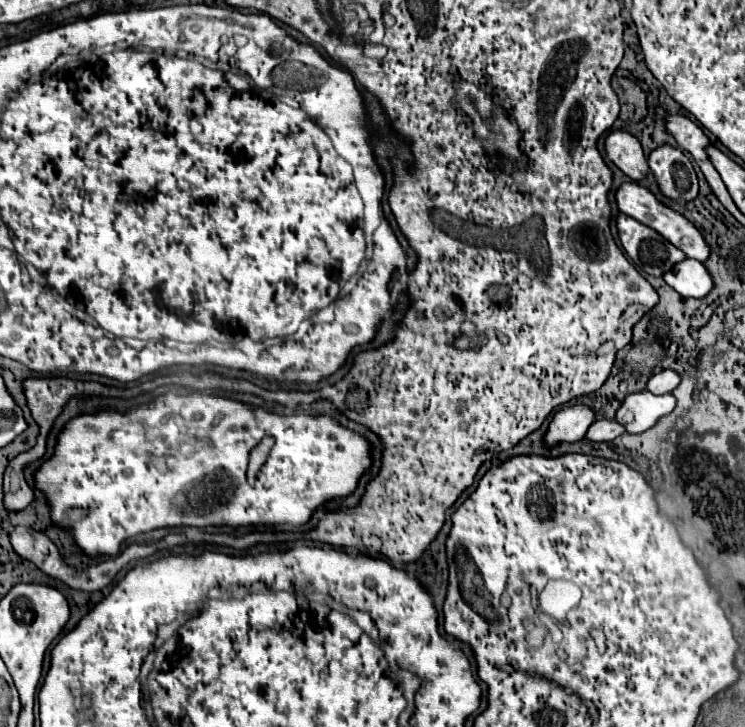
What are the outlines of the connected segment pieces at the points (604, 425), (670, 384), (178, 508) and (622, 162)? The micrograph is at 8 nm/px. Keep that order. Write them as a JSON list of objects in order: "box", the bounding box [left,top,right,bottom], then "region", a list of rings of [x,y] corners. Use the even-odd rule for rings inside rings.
[{"box":[586,420,624,442],"region":[[[596,420],[588,432],[586,432],[586,440],[590,442],[612,442],[614,438],[622,436],[624,434],[624,428],[622,424],[614,422],[614,420]]]},{"box":[646,370,680,394],"region":[[[662,370],[658,374],[654,374],[648,384],[646,384],[646,390],[650,390],[652,394],[668,394],[672,392],[676,386],[680,384],[680,376],[672,370]]]},{"box":[36,392,370,556],"region":[[[170,392],[126,414],[96,412],[72,418],[58,438],[54,456],[36,472],[36,486],[48,496],[54,524],[68,528],[86,554],[98,556],[118,554],[126,538],[164,526],[302,526],[326,500],[354,492],[358,478],[368,468],[370,444],[366,438],[342,428],[330,416],[278,416],[222,396]],[[264,436],[274,438],[274,448],[256,482],[250,484],[246,478],[248,456]]]},{"box":[604,130,650,180],"region":[[[612,130],[606,136],[604,148],[606,148],[606,158],[612,164],[616,164],[628,178],[642,180],[650,172],[642,146],[640,146],[638,138],[634,138],[630,132]]]}]

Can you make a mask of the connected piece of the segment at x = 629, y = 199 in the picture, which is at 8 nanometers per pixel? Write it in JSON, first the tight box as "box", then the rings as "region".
{"box":[614,182,710,262],"region":[[[626,182],[626,184],[622,184],[622,186],[616,190],[614,198],[616,198],[616,206],[618,206],[618,210],[620,210],[622,214],[626,214],[626,216],[630,216],[630,218],[634,218],[634,220],[646,224],[648,228],[656,230],[658,234],[662,234],[670,244],[678,246],[678,248],[686,254],[686,258],[694,258],[694,260],[698,260],[698,262],[706,262],[706,260],[708,260],[710,248],[708,248],[708,244],[704,242],[702,234],[694,228],[694,224],[692,224],[692,222],[686,222],[684,216],[680,216],[680,214],[674,212],[672,208],[668,208],[668,206],[664,206],[660,200],[656,200],[656,196],[654,196],[648,188],[640,186],[640,184],[636,184],[636,182]]]}

